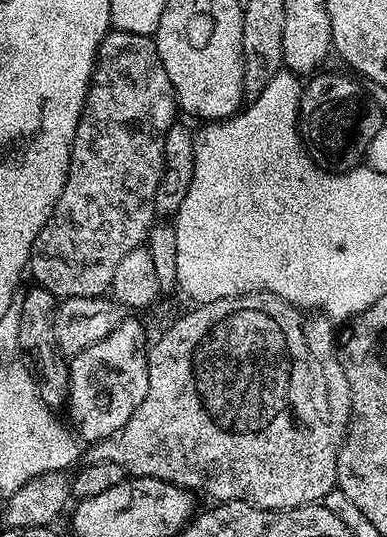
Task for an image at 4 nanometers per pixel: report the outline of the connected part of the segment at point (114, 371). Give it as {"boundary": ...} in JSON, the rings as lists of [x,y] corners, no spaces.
{"boundary":[[[122,320],[119,321],[116,329],[108,332],[108,336],[104,336],[104,340],[100,340],[100,344],[92,344],[88,348],[84,348],[84,352],[73,355],[69,359],[68,411],[70,410],[70,418],[74,421],[75,426],[73,429],[79,439],[85,440],[87,443],[99,442],[102,438],[111,438],[117,430],[124,428],[124,424],[128,424],[132,412],[136,412],[136,408],[140,408],[140,400],[144,400],[144,396],[148,392],[147,353],[148,338],[146,342],[145,328],[138,322]]]}

